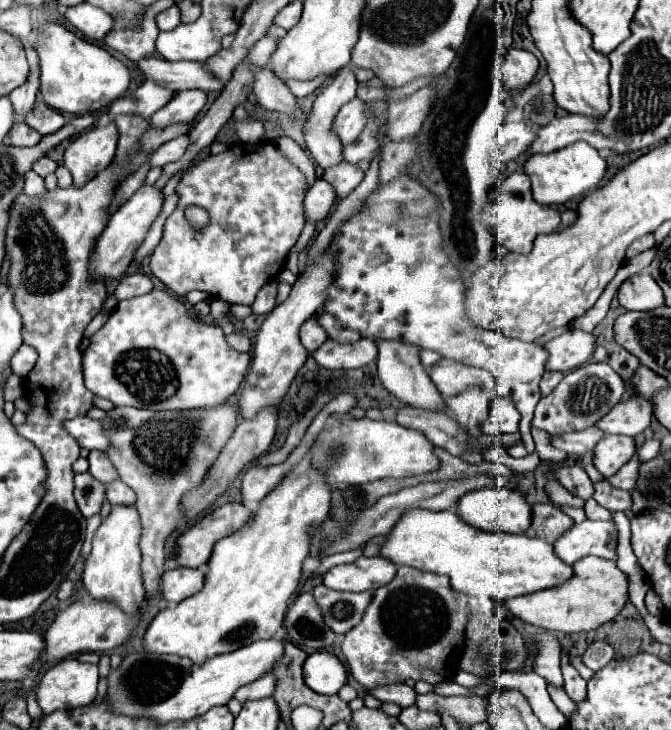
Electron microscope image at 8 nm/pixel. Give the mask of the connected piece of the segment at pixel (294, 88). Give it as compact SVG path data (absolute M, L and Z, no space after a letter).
M320 77L320 79L314 79L314 81L306 81L306 83L288 81L288 89L290 89L296 97L306 97L306 95L310 95L314 89L318 89L324 81L326 81L326 77Z

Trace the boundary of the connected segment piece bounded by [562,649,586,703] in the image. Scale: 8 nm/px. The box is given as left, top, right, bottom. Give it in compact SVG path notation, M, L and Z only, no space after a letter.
M566 649L562 651L562 677L564 677L564 689L570 695L572 701L582 701L586 697L586 681L578 675L578 671L570 665Z

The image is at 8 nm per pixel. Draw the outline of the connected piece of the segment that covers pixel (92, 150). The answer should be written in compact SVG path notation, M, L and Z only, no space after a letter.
M106 125L82 133L68 145L64 153L64 167L72 173L76 187L84 187L84 183L112 163L116 139L116 125Z

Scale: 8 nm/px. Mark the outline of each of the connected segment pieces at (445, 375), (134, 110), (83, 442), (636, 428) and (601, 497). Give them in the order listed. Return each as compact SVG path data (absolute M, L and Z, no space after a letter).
M440 359L428 369L428 375L444 397L458 395L472 385L484 385L488 389L494 387L494 381L488 381L490 377L484 369L462 365L452 359Z
M144 81L132 95L122 95L108 109L108 119L114 121L118 115L140 115L142 119L150 119L158 109L162 109L172 97L172 91L156 85L154 81Z
M76 417L76 419L68 419L68 423L64 423L64 429L78 441L78 445L82 449L100 449L106 451L110 447L108 437L104 435L102 423L84 417Z
M634 395L630 401L612 407L612 411L608 411L608 415L604 415L604 419L596 423L596 427L606 435L636 437L650 425L650 417L652 417L652 403Z
M602 479L598 483L594 483L594 495L592 499L606 507L608 511L626 511L632 505L632 495L628 491L616 489L608 483L608 479Z

